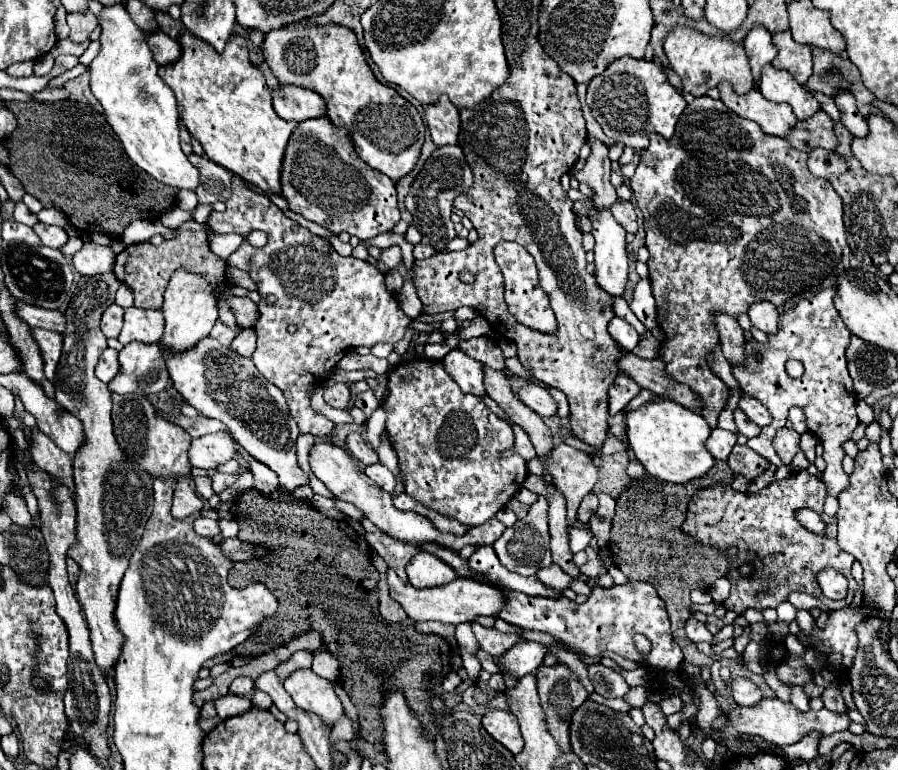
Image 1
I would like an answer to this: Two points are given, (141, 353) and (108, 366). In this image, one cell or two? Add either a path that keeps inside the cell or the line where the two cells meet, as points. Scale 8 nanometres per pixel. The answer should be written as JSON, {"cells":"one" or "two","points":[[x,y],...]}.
{"cells":"two","points":[[108,385],[109,382],[111,382],[111,380],[115,378],[115,376],[119,373],[120,370],[118,353]]}

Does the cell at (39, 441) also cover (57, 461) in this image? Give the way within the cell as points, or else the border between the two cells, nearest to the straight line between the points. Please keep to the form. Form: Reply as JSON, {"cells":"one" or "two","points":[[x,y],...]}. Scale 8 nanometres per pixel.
{"cells":"one","points":[[53,461]]}

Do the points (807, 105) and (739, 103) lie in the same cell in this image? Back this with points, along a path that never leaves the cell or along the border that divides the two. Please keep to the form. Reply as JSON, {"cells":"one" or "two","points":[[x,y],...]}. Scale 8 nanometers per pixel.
{"cells":"two","points":[[756,87],[767,100],[789,104],[798,121]]}

